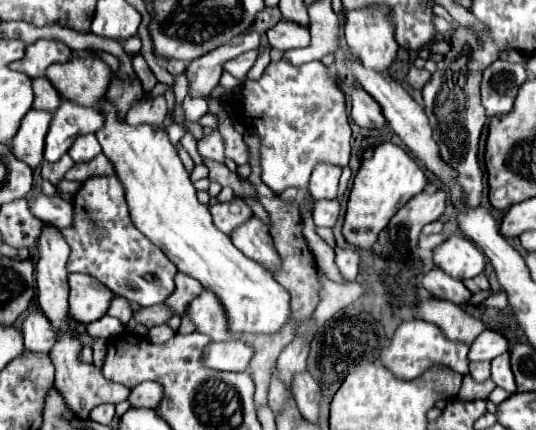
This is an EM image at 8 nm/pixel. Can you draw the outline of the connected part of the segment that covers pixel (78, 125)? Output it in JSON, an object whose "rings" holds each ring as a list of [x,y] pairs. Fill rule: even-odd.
{"rings":[[[63,100],[63,104],[53,112],[51,128],[45,140],[45,160],[57,162],[77,136],[95,134],[105,124],[105,114],[97,106],[79,106],[71,100]]]}

